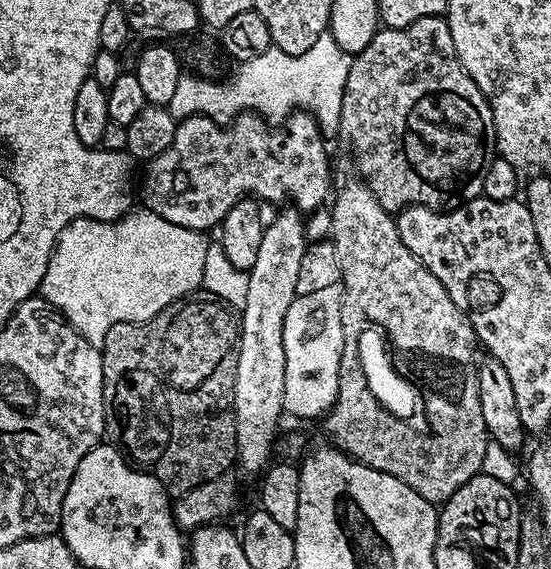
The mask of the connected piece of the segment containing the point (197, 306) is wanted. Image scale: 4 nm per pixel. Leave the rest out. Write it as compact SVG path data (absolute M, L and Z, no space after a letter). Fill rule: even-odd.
M200 289L173 301L161 313L143 323L118 323L105 337L101 344L103 357L103 412L105 413L105 435L112 444L118 445L142 470L146 471L162 485L163 490L178 497L197 489L207 481L213 481L219 475L226 475L236 462L235 446L235 378L237 377L237 357L239 356L239 324L240 316L236 308L221 297Z

